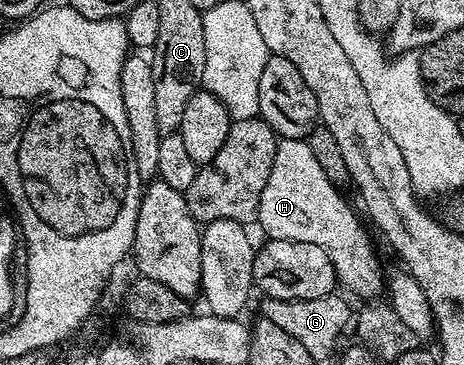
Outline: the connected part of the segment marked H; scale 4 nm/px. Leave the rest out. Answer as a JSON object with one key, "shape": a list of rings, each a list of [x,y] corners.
{"shape":[[[280,138],[276,143],[274,164],[270,168],[270,180],[266,180],[266,188],[262,188],[258,223],[260,222],[268,238],[318,244],[334,264],[337,283],[341,287],[353,290],[358,297],[364,298],[360,300],[372,300],[379,290],[381,293],[385,289],[386,274],[385,271],[380,271],[380,262],[376,259],[376,250],[372,247],[371,236],[368,235],[369,227],[362,221],[359,213],[356,215],[352,211],[351,204],[340,193],[338,187],[326,176],[326,172],[322,172],[322,164],[318,164],[318,159],[315,158],[314,152],[310,152],[305,139]]]}

